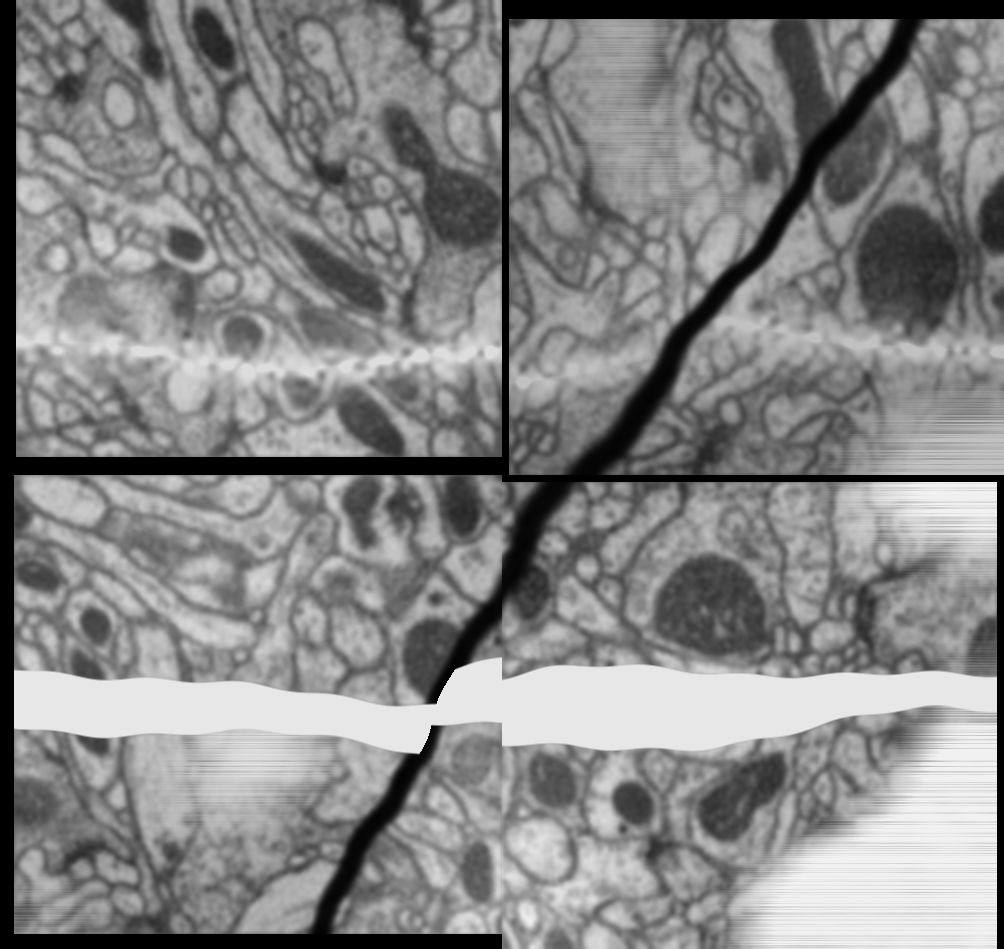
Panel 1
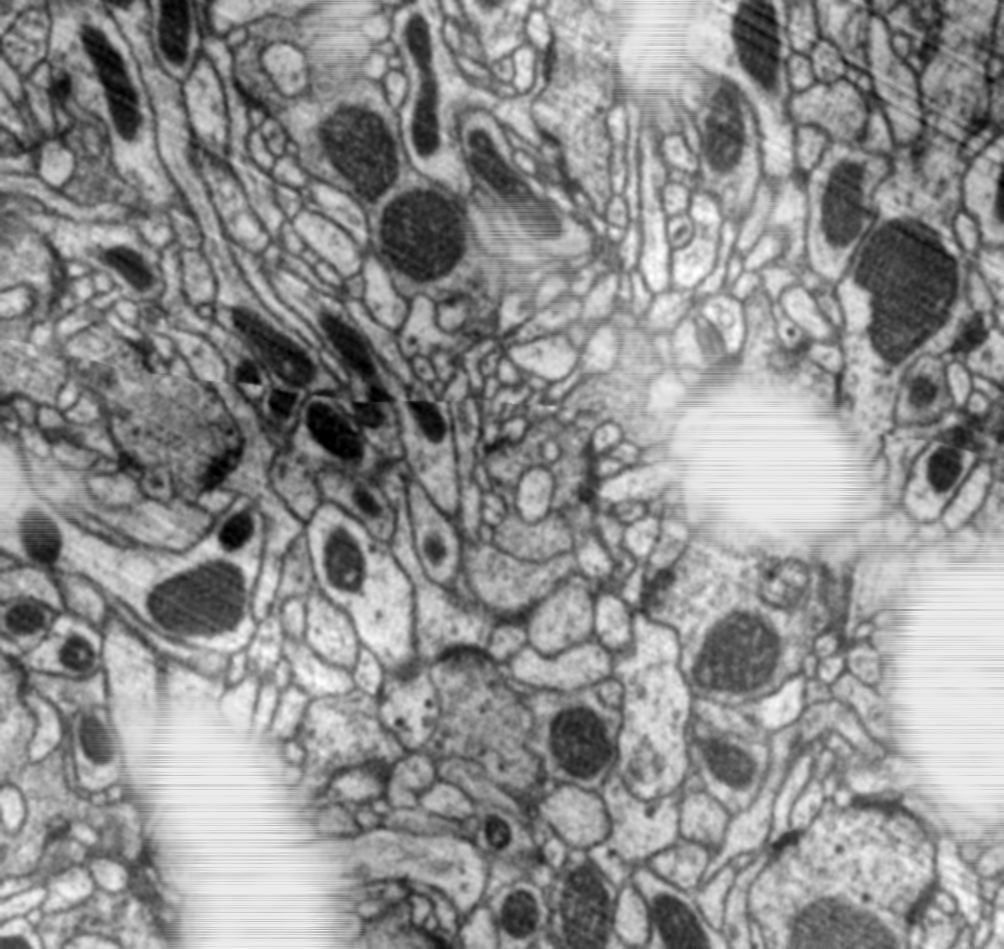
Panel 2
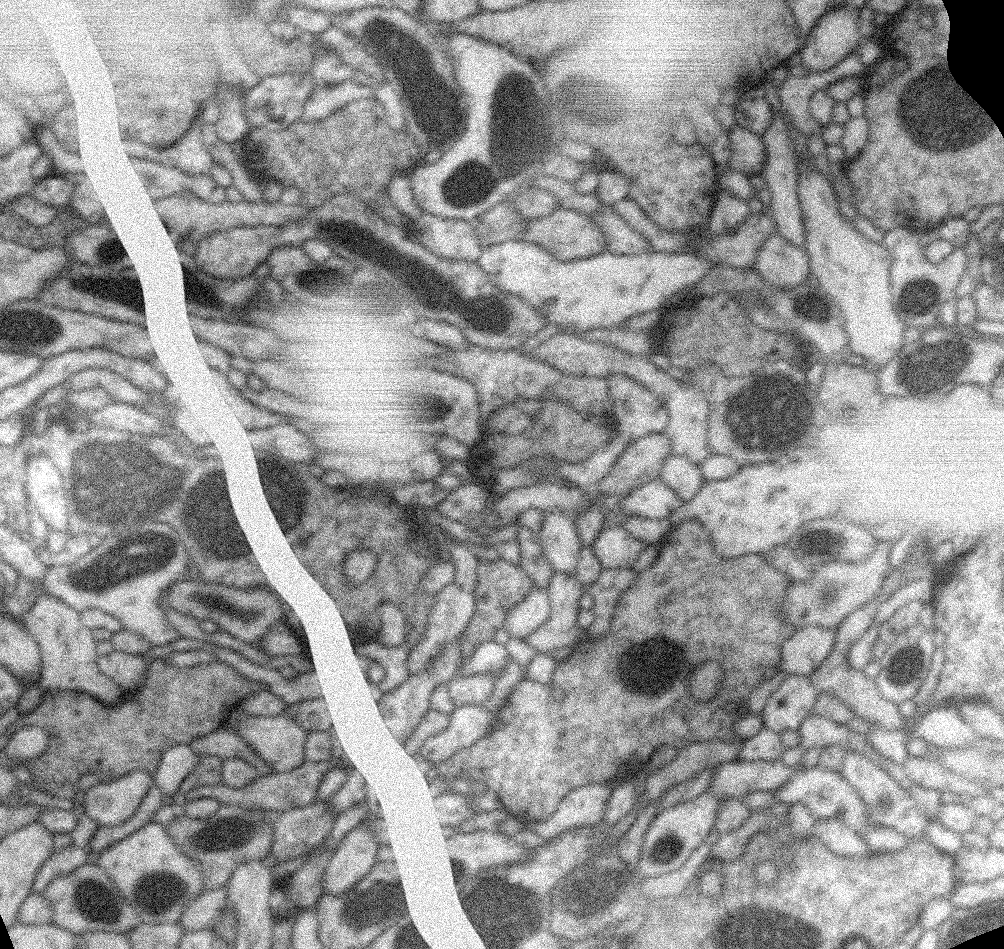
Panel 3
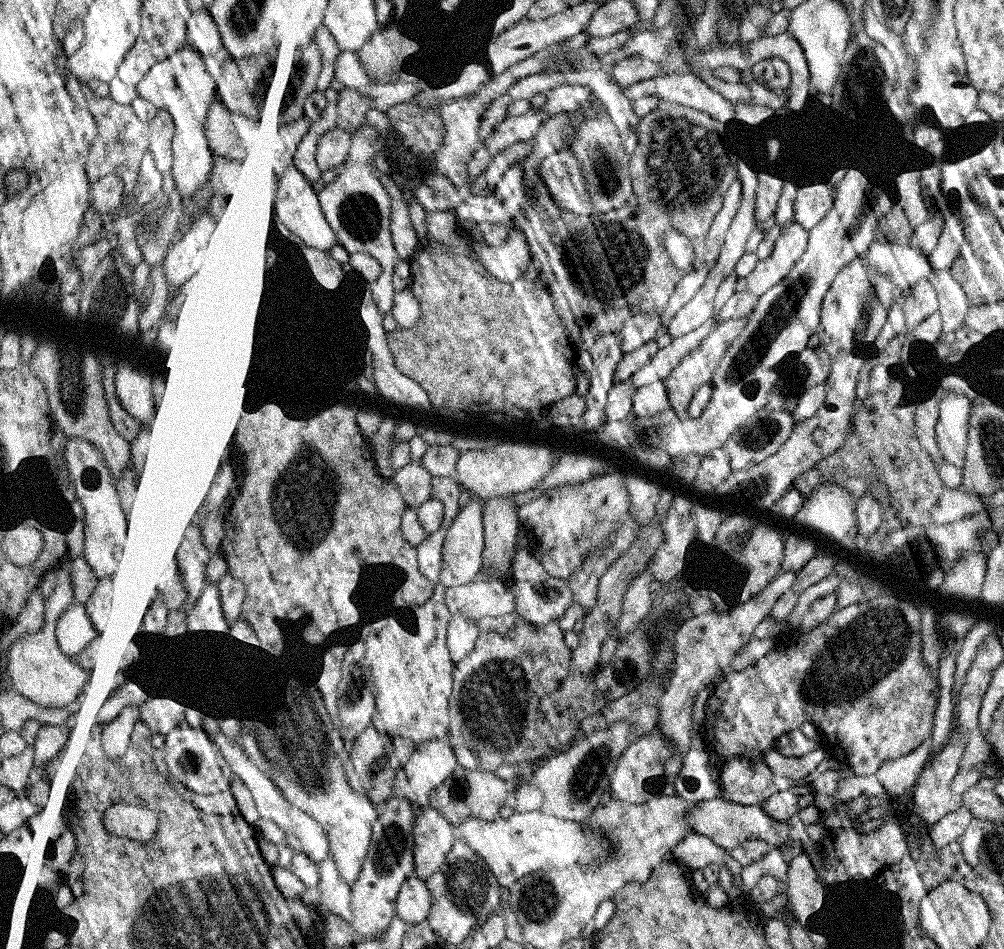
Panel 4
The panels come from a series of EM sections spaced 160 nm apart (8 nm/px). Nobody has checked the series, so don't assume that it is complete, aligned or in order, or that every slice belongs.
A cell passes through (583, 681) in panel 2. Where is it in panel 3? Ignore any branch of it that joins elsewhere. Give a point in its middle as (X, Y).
(688, 407)

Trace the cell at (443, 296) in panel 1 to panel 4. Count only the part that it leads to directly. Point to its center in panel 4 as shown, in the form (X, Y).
(482, 346)

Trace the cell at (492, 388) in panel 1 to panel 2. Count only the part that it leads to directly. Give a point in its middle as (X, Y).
(384, 343)

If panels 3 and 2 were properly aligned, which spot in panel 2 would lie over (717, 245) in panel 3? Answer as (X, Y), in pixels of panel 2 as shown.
(390, 743)

